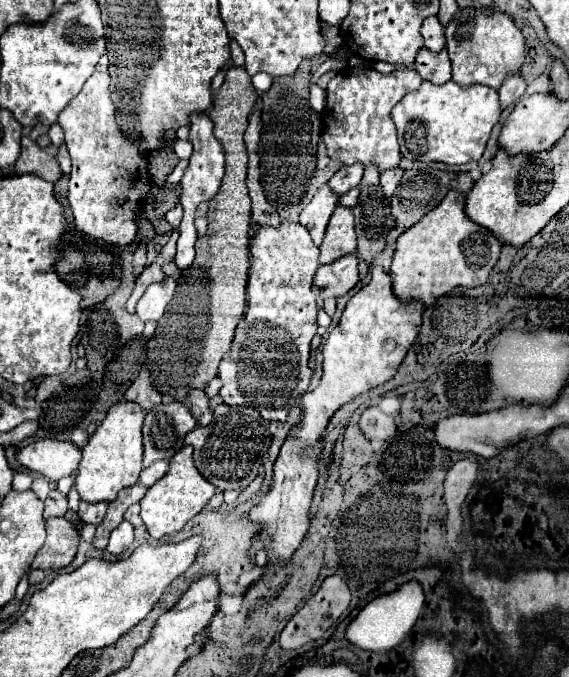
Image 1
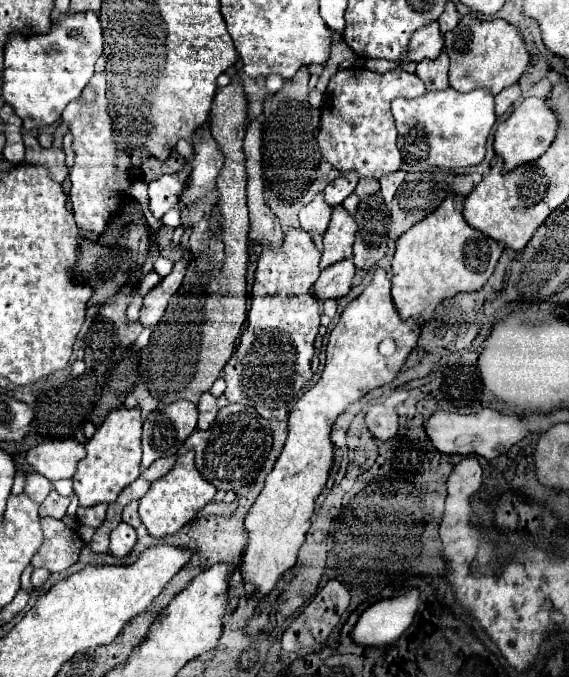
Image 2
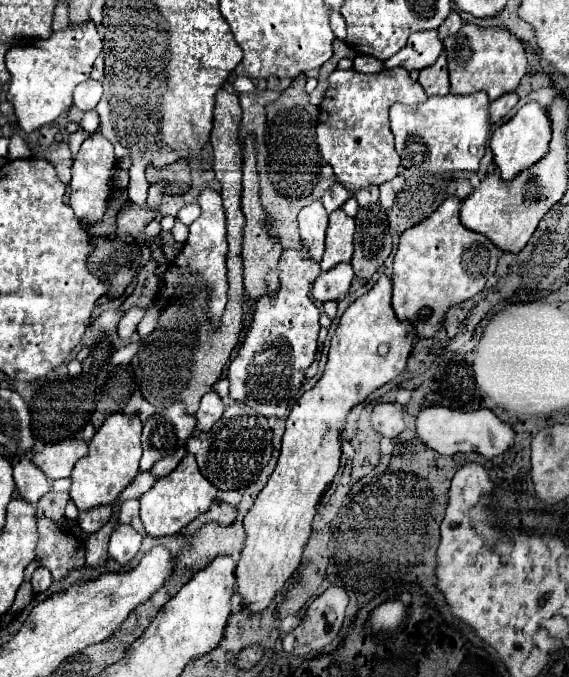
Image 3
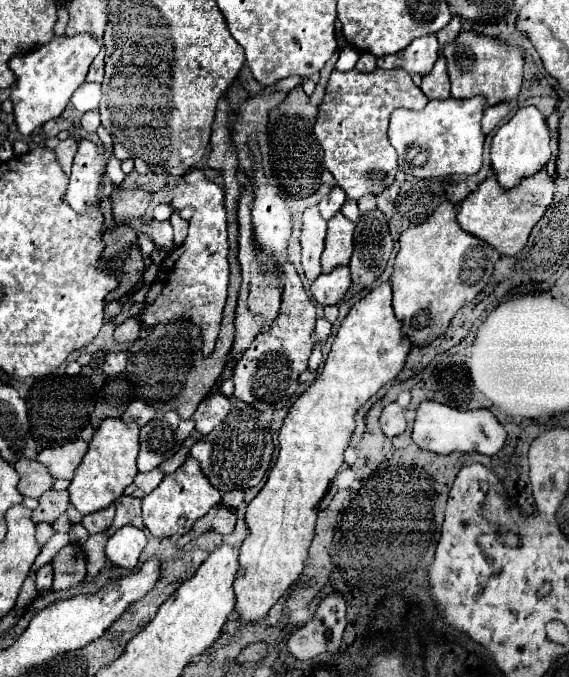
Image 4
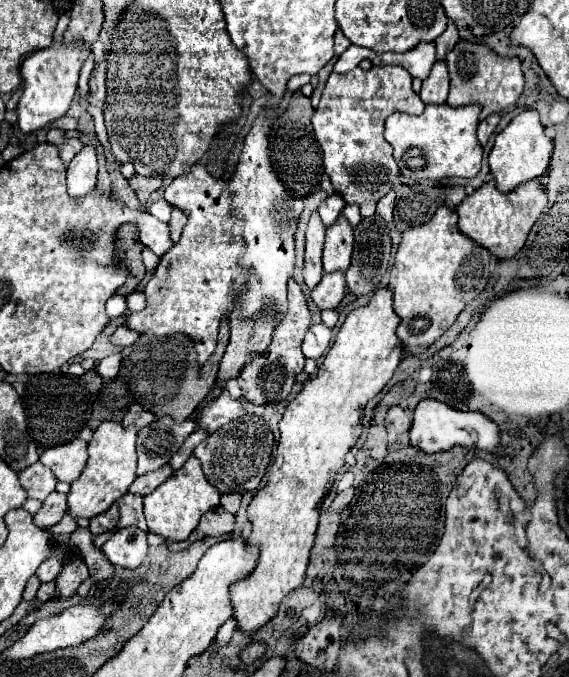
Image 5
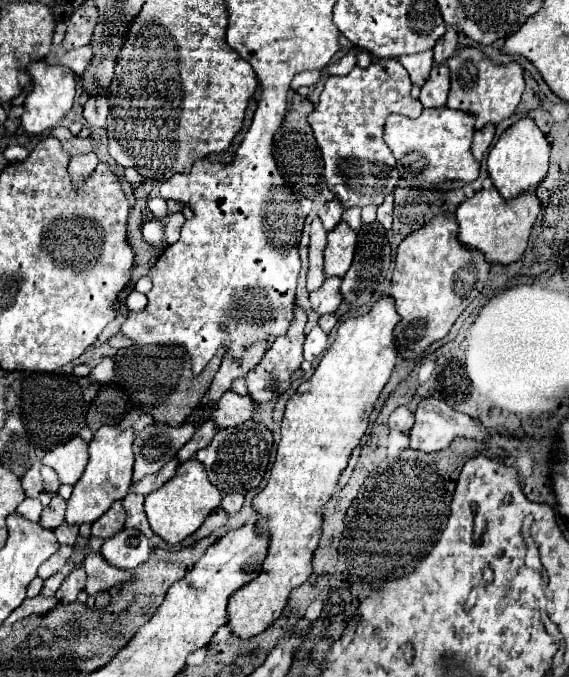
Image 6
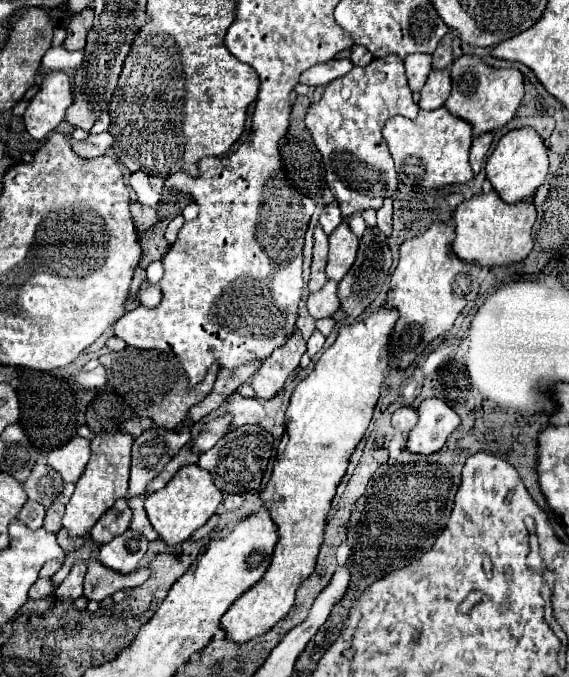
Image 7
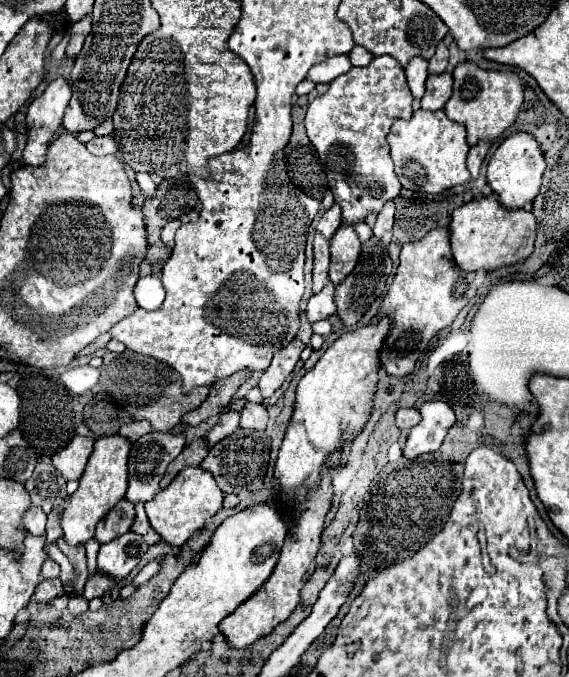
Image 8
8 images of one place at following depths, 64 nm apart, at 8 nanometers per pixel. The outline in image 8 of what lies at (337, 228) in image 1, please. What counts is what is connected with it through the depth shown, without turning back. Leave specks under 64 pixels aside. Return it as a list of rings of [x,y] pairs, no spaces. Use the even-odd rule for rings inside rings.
[[[340,226],[338,232],[330,240],[330,252],[332,252],[332,264],[330,264],[330,282],[340,284],[358,264],[362,244],[358,240],[358,234],[354,228]]]

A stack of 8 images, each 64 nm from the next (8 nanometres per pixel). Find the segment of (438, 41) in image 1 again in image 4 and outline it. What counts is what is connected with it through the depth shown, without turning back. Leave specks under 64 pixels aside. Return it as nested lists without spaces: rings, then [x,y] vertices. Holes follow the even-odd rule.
[[[422,36],[412,40],[404,52],[388,54],[384,58],[378,58],[380,68],[404,68],[410,74],[428,74],[438,58],[438,40],[436,36]]]

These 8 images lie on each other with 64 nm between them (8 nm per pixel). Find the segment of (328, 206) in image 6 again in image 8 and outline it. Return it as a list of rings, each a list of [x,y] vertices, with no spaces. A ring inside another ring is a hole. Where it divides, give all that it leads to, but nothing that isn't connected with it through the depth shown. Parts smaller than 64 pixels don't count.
[[[334,204],[330,210],[326,210],[324,214],[322,214],[322,218],[320,218],[320,222],[318,222],[318,232],[326,238],[326,240],[330,240],[334,234],[336,234],[336,230],[340,228],[340,206],[338,204]]]

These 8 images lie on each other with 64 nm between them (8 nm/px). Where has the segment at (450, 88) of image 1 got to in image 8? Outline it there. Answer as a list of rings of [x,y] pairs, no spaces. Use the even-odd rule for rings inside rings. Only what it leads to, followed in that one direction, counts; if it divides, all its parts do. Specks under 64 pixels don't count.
[[[418,110],[408,122],[396,120],[390,128],[388,144],[400,184],[408,190],[440,194],[456,184],[466,184],[470,180],[466,168],[466,154],[470,146],[466,142],[464,126],[456,124],[454,120],[448,120],[444,110],[440,112]]]

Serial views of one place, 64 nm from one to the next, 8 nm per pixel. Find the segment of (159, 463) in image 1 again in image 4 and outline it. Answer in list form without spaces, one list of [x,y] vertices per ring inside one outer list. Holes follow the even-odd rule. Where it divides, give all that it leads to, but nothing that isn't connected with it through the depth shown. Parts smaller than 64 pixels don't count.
[[[194,434],[194,436],[188,436],[186,440],[184,440],[184,444],[182,444],[182,448],[178,450],[178,454],[174,454],[172,458],[168,458],[162,466],[160,466],[160,470],[162,472],[166,472],[166,474],[170,474],[170,472],[174,472],[174,470],[178,470],[182,464],[184,464],[184,460],[188,458],[188,454],[190,454],[190,448],[192,448],[192,444],[198,440],[198,434]]]

